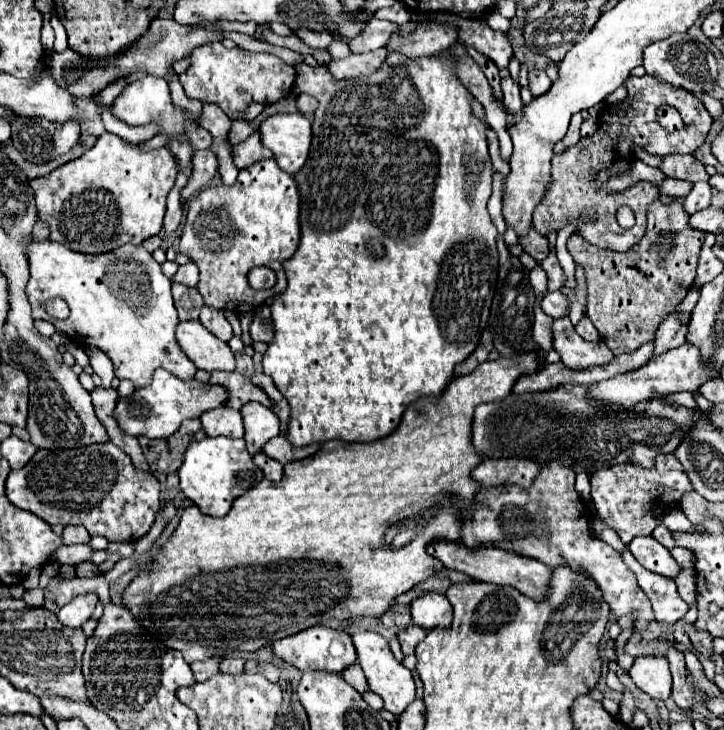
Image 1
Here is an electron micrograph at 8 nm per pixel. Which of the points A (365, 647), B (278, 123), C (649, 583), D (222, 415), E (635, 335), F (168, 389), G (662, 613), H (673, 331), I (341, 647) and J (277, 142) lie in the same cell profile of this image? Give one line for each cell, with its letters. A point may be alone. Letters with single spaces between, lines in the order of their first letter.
A
B J
C G
D
E
F
H
I

